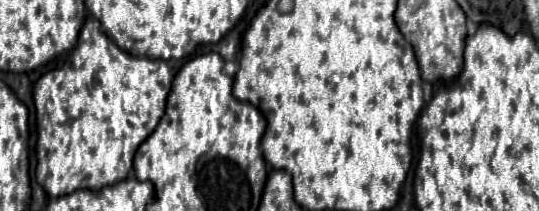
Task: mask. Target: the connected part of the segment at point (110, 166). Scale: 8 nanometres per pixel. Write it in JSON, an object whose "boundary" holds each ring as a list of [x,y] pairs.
{"boundary":[[[87,17],[77,45],[67,59],[43,73],[33,87],[33,101],[37,111],[37,169],[35,177],[49,195],[63,195],[63,191],[75,191],[75,187],[103,187],[103,183],[115,183],[115,179],[127,179],[133,169],[135,147],[151,135],[163,117],[163,103],[171,87],[173,73],[163,59],[135,57],[115,45],[115,41],[103,33],[99,19]]]}

